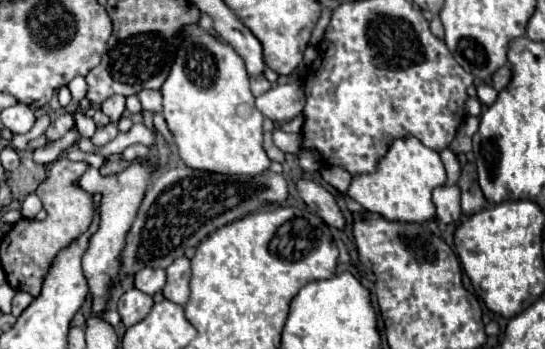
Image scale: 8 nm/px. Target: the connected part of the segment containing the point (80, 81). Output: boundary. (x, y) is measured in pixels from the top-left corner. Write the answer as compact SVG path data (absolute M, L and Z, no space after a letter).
M83 76L73 78L73 80L69 82L69 90L71 90L71 96L73 96L75 100L83 100L85 94L87 94L87 82L85 82L85 78L83 78Z

